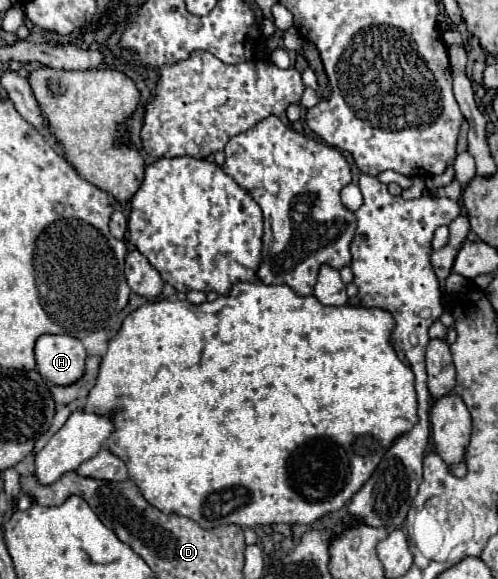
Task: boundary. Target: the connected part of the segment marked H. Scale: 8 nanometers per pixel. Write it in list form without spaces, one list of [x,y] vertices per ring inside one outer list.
[[[41,335],[35,345],[37,371],[55,385],[71,385],[85,373],[85,347],[69,335]]]

